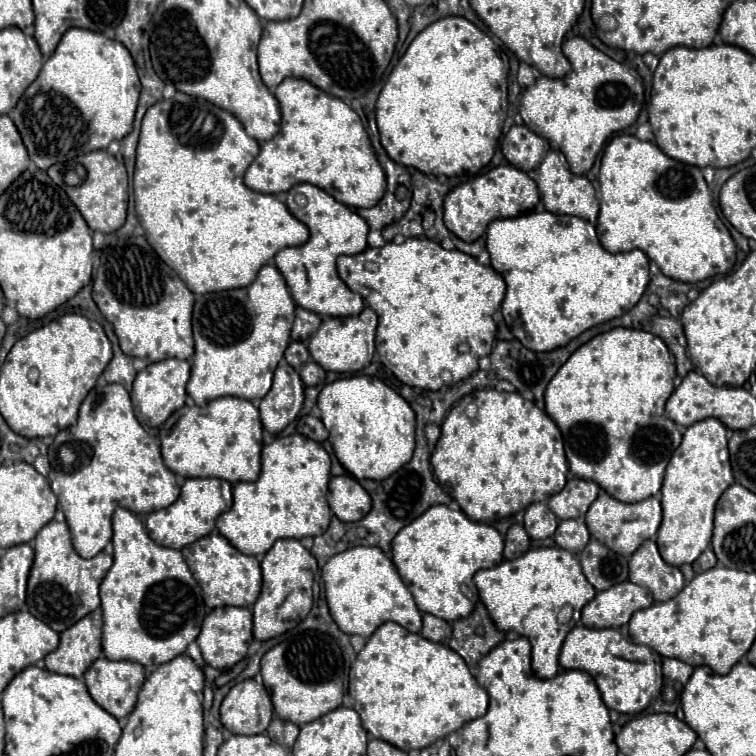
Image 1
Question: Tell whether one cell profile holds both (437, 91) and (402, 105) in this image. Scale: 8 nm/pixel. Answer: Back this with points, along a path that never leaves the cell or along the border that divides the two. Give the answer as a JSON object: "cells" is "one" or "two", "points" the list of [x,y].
{"cells":"one","points":[[418,96]]}

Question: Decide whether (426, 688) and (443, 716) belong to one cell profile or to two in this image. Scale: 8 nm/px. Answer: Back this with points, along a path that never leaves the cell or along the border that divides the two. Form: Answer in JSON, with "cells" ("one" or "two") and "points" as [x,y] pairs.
{"cells":"one","points":[[440,702]]}

